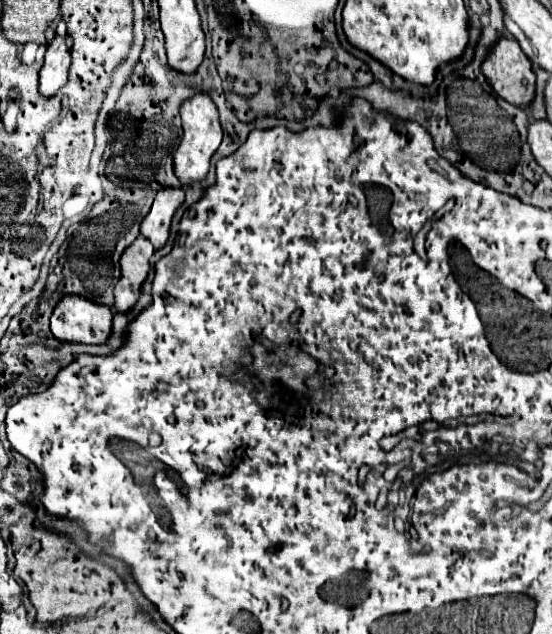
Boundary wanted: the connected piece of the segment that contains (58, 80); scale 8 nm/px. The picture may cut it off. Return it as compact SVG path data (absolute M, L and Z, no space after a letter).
M55 35L45 53L45 65L39 71L39 91L47 97L55 95L67 83L67 71L71 65L71 51L67 39Z

